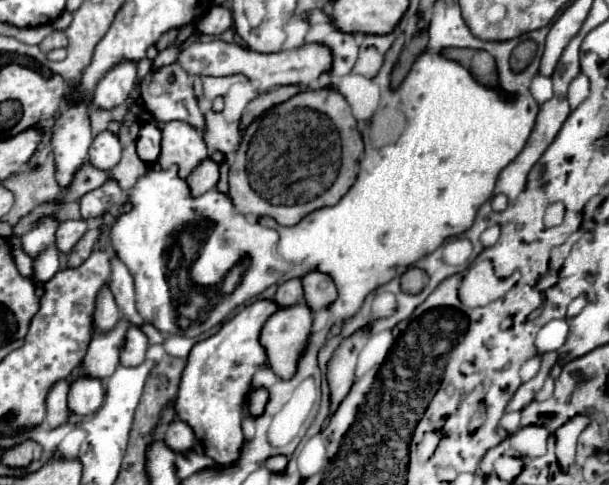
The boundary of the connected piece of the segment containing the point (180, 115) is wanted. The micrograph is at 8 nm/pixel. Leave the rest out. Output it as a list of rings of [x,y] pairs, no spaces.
[[[178,63],[162,67],[156,73],[148,73],[148,77],[142,83],[142,101],[144,101],[146,109],[152,113],[152,117],[156,121],[168,123],[168,121],[176,121],[178,119],[178,121],[184,121],[184,123],[192,125],[194,129],[198,129],[204,135],[206,119],[200,113],[198,101],[196,101],[194,91],[192,91],[192,75],[188,75]]]

